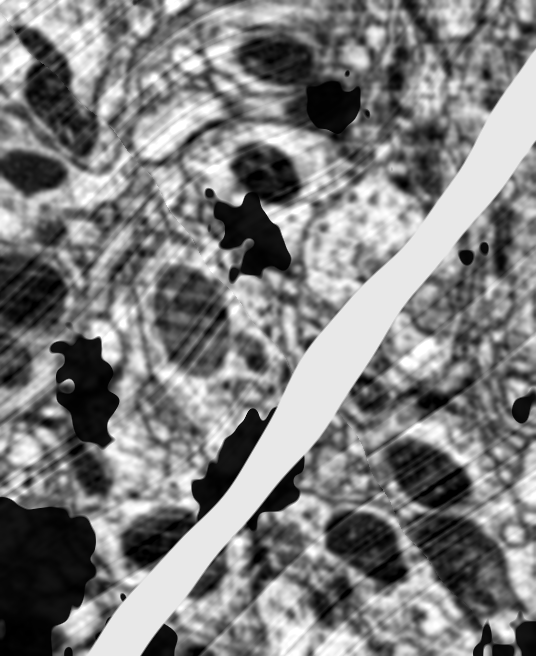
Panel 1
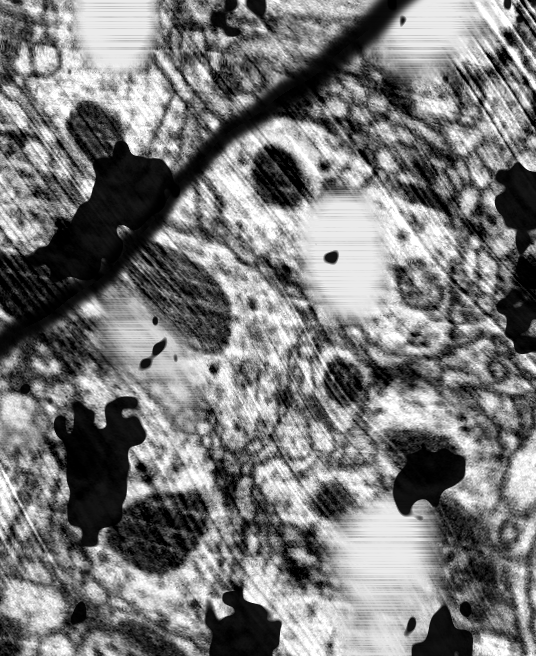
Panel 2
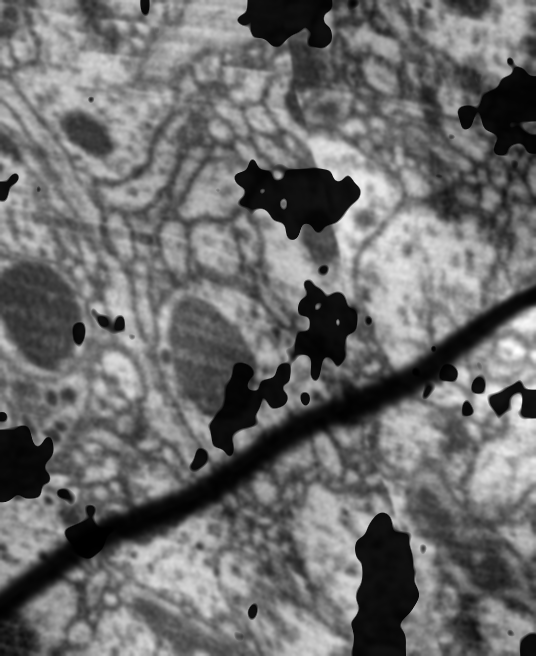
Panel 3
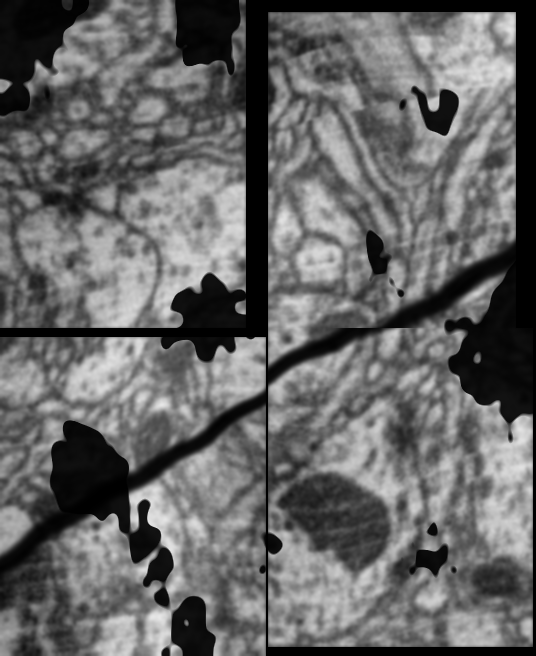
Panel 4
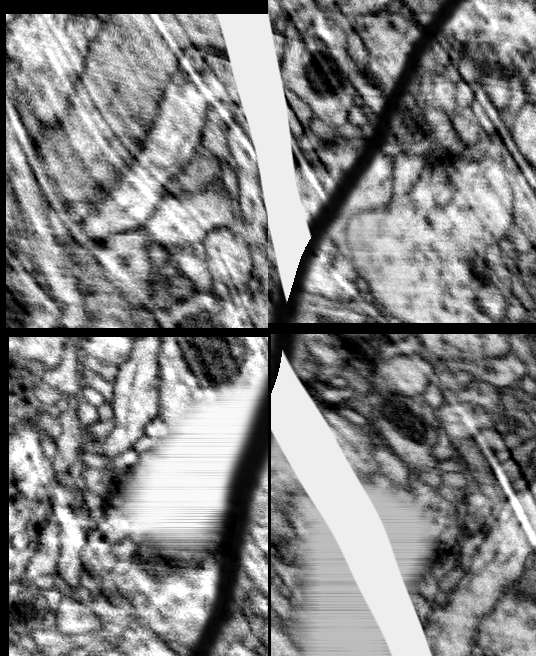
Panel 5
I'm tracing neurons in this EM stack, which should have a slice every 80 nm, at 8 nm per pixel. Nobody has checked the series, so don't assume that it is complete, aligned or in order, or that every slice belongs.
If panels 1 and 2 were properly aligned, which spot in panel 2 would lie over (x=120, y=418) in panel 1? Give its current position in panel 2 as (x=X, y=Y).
(x=119, y=383)

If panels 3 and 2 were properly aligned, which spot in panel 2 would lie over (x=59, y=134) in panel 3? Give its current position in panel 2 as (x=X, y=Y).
(x=70, y=137)

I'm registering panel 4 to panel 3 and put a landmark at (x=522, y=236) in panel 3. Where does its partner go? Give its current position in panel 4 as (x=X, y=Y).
(x=6, y=237)

